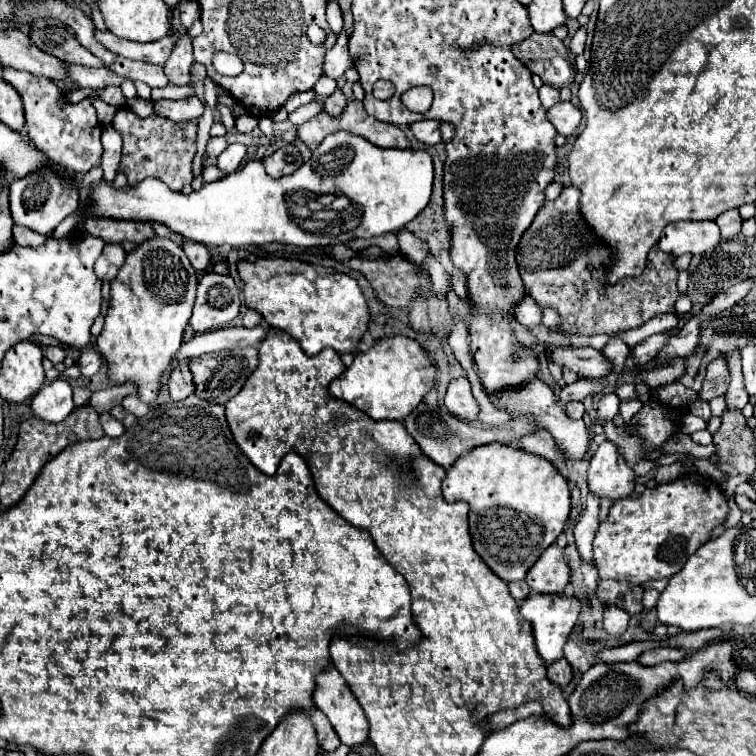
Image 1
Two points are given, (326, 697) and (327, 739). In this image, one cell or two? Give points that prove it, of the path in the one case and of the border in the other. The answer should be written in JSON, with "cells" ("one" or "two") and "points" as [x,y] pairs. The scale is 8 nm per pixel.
{"cells":"two","points":[[315,709],[321,710],[327,716],[341,743]]}

